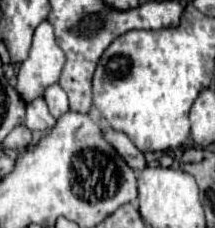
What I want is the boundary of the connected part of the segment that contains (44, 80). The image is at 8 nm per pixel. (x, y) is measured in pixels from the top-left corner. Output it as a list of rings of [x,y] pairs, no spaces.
[[[42,21],[34,31],[30,55],[18,69],[16,91],[22,95],[22,99],[26,103],[34,101],[46,87],[58,83],[64,61],[66,57],[54,39],[52,25]]]

